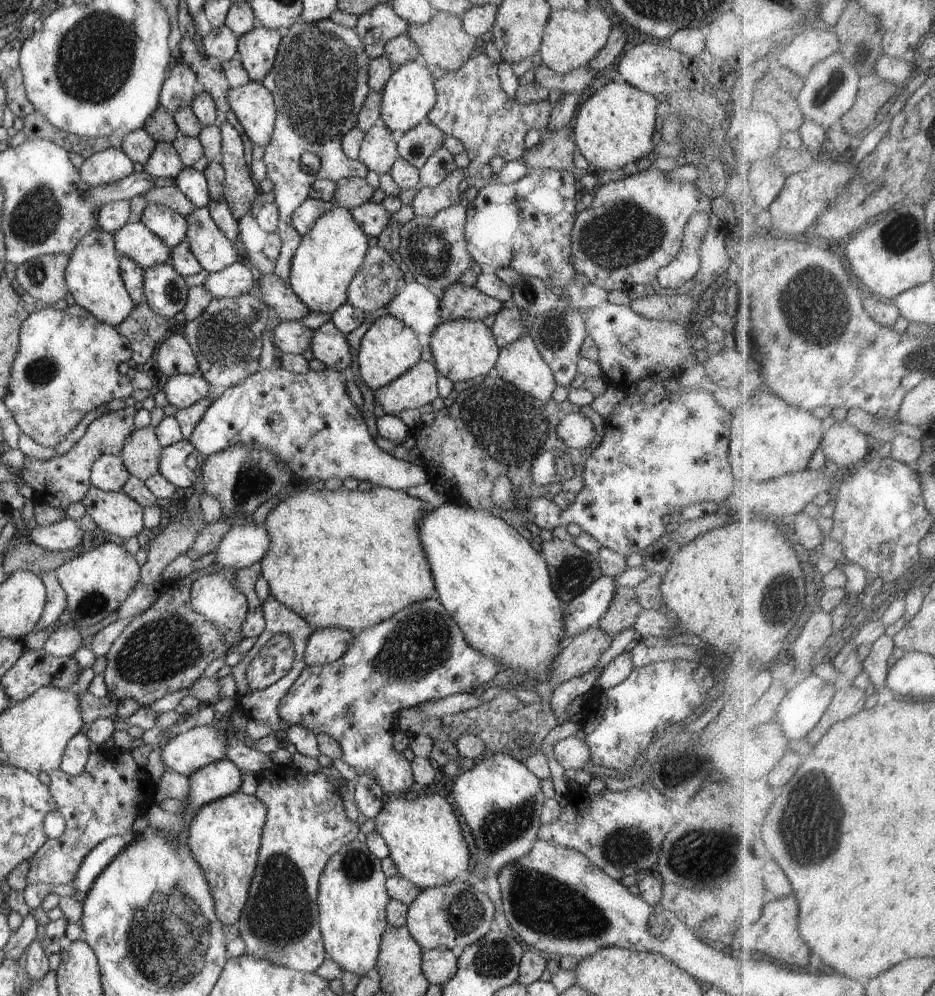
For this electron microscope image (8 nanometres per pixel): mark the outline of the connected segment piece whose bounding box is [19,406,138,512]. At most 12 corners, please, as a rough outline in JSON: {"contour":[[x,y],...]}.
{"contour":[[138,406],[102,414],[62,455],[25,455],[19,477],[64,512],[91,487],[92,465],[119,452]]}

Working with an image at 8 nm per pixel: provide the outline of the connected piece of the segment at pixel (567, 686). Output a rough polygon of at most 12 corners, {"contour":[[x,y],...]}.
{"contour":[[596,666],[554,689],[549,703],[559,724],[574,698],[596,687]]}

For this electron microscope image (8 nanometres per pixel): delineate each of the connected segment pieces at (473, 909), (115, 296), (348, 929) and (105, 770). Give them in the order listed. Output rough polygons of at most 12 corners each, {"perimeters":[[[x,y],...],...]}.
{"perimeters":[[[425,888],[407,927],[424,951],[466,948],[495,926],[486,892]],[[96,226],[73,248],[75,303],[112,326],[134,306],[113,234]],[[357,838],[317,892],[326,958],[364,976],[391,898],[381,860]],[[90,753],[49,772],[66,830],[29,858],[27,884],[68,884],[100,841],[153,804],[146,768]]]}

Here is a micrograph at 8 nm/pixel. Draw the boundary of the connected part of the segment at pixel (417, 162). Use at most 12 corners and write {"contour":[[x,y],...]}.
{"contour":[[420,121],[397,143],[399,156],[419,169],[444,142]]}

